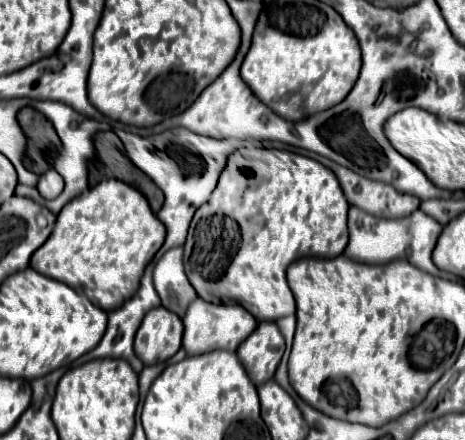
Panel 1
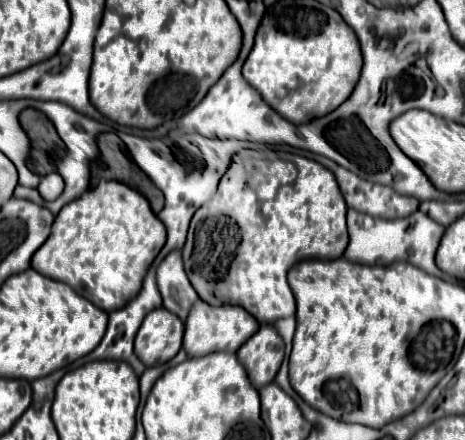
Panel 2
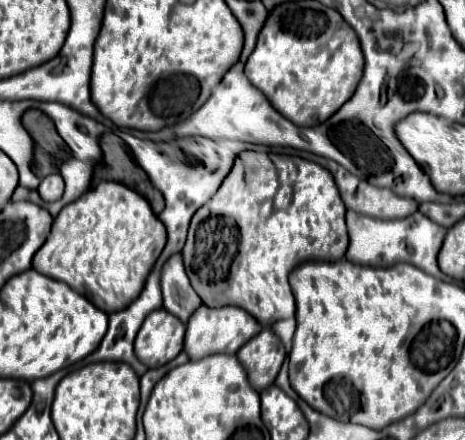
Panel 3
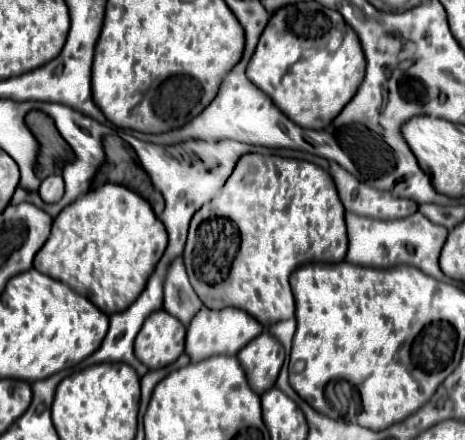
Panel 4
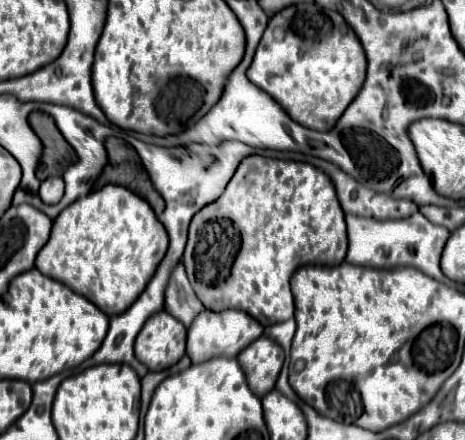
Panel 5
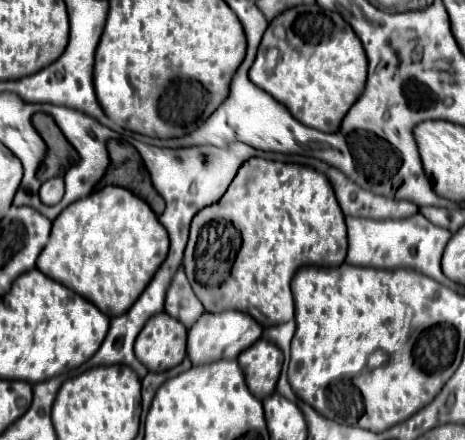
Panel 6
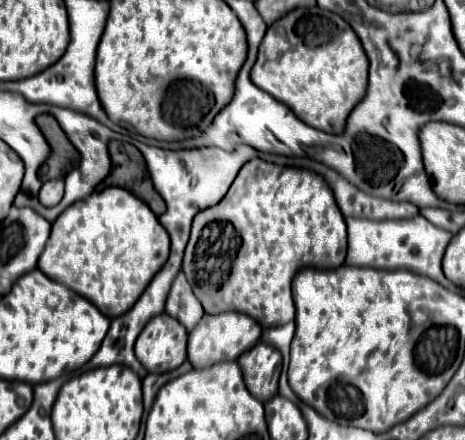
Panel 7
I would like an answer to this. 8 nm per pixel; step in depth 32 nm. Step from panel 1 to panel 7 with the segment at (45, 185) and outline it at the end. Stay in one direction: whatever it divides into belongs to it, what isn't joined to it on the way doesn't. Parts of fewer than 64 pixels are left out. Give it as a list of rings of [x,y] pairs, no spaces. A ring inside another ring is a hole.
[[[50,180],[40,188],[38,200],[42,206],[50,208],[50,206],[56,206],[62,200],[62,196],[64,196],[64,182],[62,180]]]

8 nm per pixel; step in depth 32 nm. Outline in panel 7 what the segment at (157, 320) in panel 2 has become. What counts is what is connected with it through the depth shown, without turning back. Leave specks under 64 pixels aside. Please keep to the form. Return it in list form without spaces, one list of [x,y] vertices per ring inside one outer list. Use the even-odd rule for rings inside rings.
[[[168,314],[154,316],[136,340],[136,358],[152,374],[176,370],[186,360],[186,328]]]

